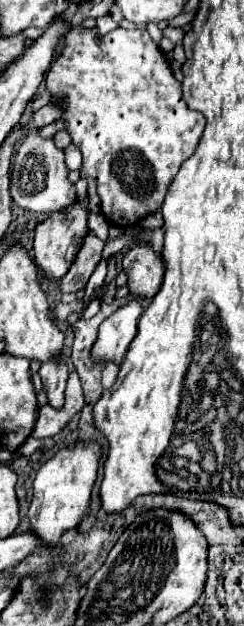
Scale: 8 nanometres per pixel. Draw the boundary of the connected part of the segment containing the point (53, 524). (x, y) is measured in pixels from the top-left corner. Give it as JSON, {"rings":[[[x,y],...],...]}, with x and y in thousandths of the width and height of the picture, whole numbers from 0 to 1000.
{"rings":[[[389,704],[307,708],[299,714],[258,714],[168,743],[135,768],[135,800],[119,810],[119,829],[135,851],[201,874],[225,874],[242,858],[324,839],[373,794],[381,772],[398,765],[414,733],[414,711]]]}

